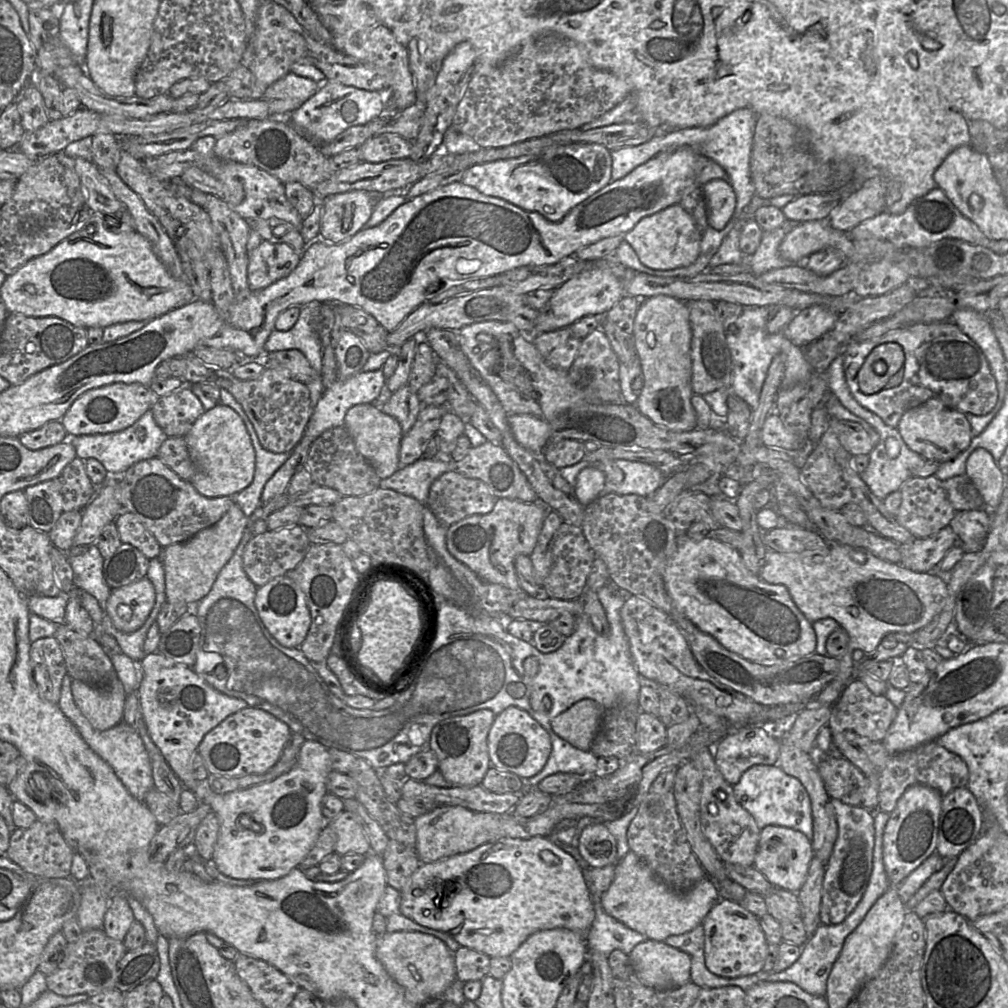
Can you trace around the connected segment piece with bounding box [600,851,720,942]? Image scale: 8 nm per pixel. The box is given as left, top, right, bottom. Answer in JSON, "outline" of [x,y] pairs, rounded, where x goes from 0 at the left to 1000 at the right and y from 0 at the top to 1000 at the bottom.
{"outline":[[[624,844],[616,854],[612,855],[609,873],[597,888],[595,896],[603,908],[623,921],[640,928],[643,933],[658,935],[665,929],[685,925],[695,918],[713,893],[713,886],[703,871],[699,870],[682,885],[672,886],[656,875],[629,845]]]}

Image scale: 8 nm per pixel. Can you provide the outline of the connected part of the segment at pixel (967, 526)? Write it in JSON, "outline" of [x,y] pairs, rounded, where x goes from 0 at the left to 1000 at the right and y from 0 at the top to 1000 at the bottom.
{"outline":[[[982,506],[949,507],[941,521],[950,532],[957,549],[968,548],[974,544],[982,527]]]}

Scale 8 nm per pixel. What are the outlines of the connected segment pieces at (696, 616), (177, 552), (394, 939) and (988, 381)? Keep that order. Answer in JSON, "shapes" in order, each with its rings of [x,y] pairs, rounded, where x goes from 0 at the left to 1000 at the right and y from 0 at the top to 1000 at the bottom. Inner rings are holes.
{"shapes":[[[[674,529],[671,548],[660,563],[658,574],[663,591],[675,608],[696,627],[705,630],[721,645],[742,657],[768,660],[810,648],[811,634],[807,619],[791,603],[782,584],[757,576],[753,570],[741,564],[732,546],[709,534],[689,537],[682,529]]],[[[232,499],[211,522],[199,526],[184,538],[162,544],[164,597],[182,597],[192,603],[207,588],[218,566],[231,552],[245,522],[246,514]]],[[[411,924],[383,925],[375,929],[373,948],[388,970],[402,982],[405,991],[415,998],[435,990],[453,972],[451,945],[438,933],[426,927]]],[[[944,317],[912,319],[885,326],[863,337],[845,337],[837,347],[836,356],[838,376],[846,394],[887,425],[900,407],[924,395],[933,397],[943,406],[967,412],[980,410],[989,397],[988,378],[975,349]],[[880,339],[889,339],[897,347],[896,374],[890,383],[879,383],[870,390],[858,391],[850,378],[851,368],[862,350]]]]}

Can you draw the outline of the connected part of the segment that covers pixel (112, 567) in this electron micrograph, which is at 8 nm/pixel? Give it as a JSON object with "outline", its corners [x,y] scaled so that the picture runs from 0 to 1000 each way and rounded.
{"outline":[[[121,539],[114,549],[103,556],[102,572],[113,585],[145,572],[149,556],[136,544]]]}

